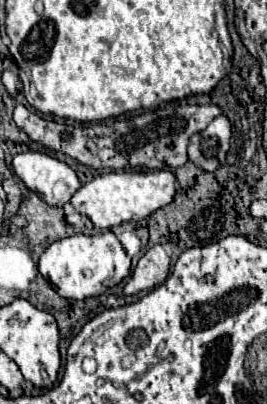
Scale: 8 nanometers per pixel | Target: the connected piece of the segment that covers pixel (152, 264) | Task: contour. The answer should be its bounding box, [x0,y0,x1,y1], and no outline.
[124,245,170,295]

